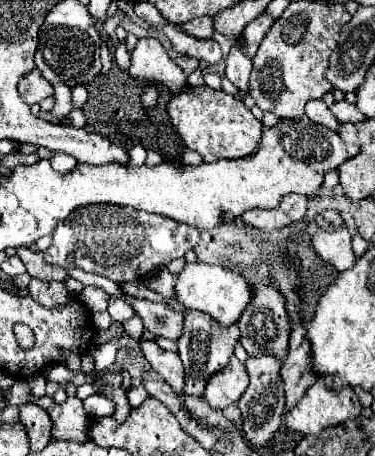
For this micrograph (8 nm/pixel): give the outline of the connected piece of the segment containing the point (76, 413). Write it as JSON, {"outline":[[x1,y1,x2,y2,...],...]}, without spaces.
{"outline":[[73,382,67,384,67,400,63,404,53,404,49,396,33,400,35,404,43,406,53,420,53,436,57,440,89,440,89,416,85,414,83,400,77,398,77,386]]}

